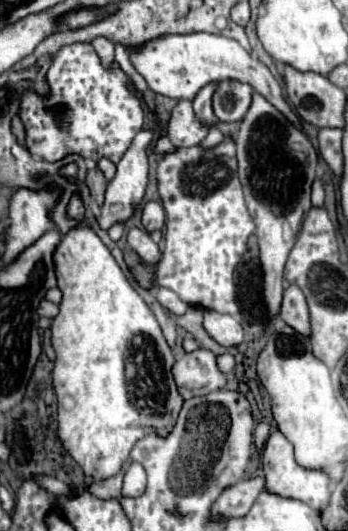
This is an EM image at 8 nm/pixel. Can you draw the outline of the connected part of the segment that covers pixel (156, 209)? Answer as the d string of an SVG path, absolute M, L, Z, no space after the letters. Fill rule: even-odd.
M157 201L145 203L143 213L141 213L141 223L143 223L147 233L163 229L163 225L165 225L165 209Z

